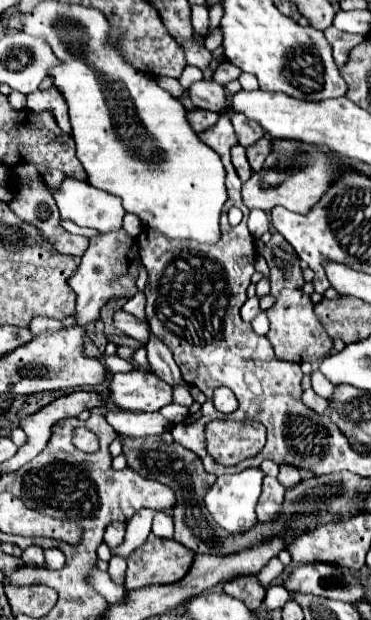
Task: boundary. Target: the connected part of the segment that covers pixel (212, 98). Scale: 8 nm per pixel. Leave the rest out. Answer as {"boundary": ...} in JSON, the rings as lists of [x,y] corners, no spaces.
{"boundary":[[[195,81],[189,87],[189,97],[195,107],[199,109],[209,109],[209,111],[223,111],[229,107],[227,97],[225,97],[225,87],[217,85],[215,81]]]}

